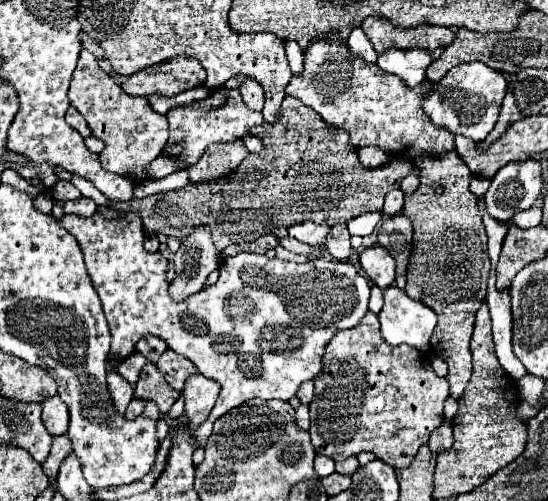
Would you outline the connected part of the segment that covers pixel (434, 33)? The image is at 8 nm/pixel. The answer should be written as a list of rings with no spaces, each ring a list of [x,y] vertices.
[[[367,17],[361,29],[365,31],[367,39],[373,43],[377,53],[383,53],[391,47],[435,51],[435,49],[445,49],[455,39],[455,33],[447,27],[423,23],[419,27],[405,29],[405,27],[395,27],[393,23],[387,23],[387,19],[379,17]]]

